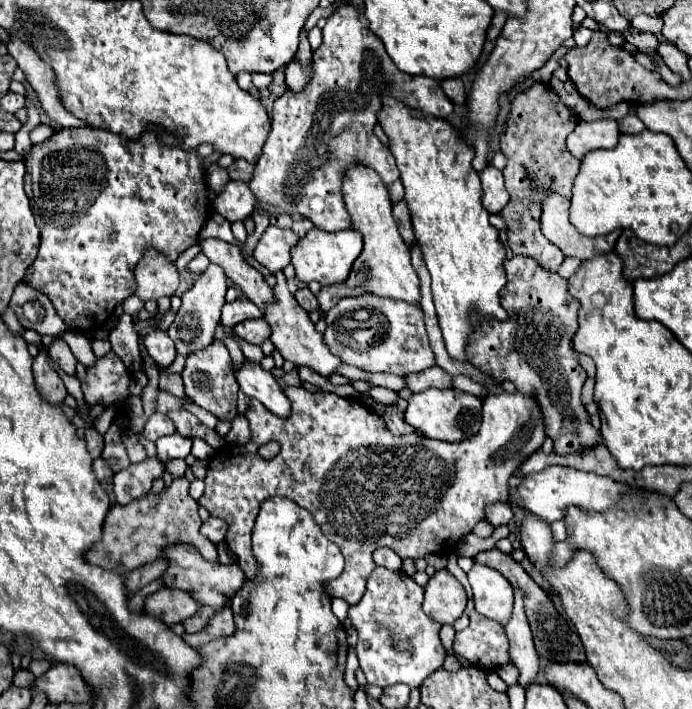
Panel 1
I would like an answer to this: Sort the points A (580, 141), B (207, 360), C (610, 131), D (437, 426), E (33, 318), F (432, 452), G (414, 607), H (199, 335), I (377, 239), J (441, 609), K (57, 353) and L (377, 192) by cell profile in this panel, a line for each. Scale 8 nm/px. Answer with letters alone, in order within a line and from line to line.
A C
B
D
E
F
G
H
I L
J
K

